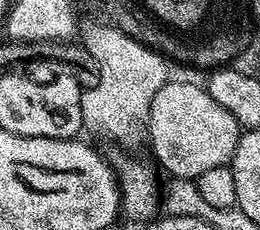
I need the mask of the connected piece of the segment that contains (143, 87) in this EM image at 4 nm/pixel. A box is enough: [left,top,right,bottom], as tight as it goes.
[82,21,169,141]

